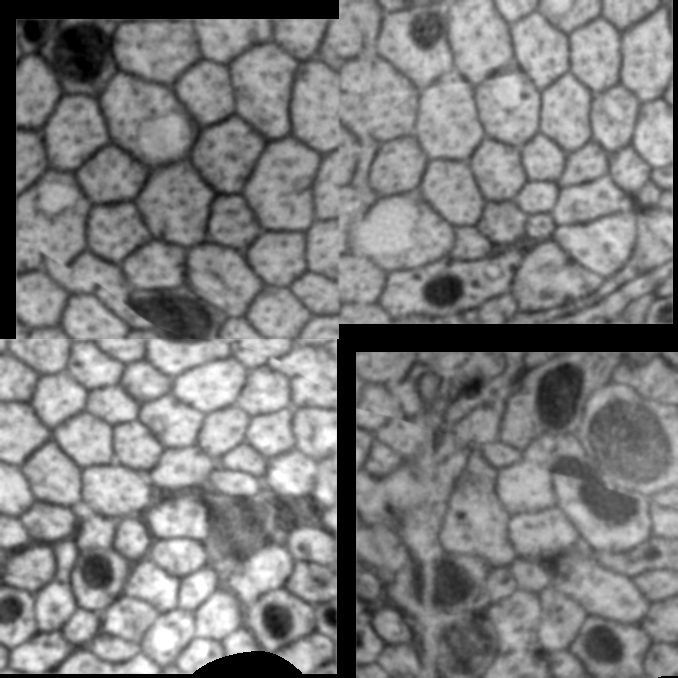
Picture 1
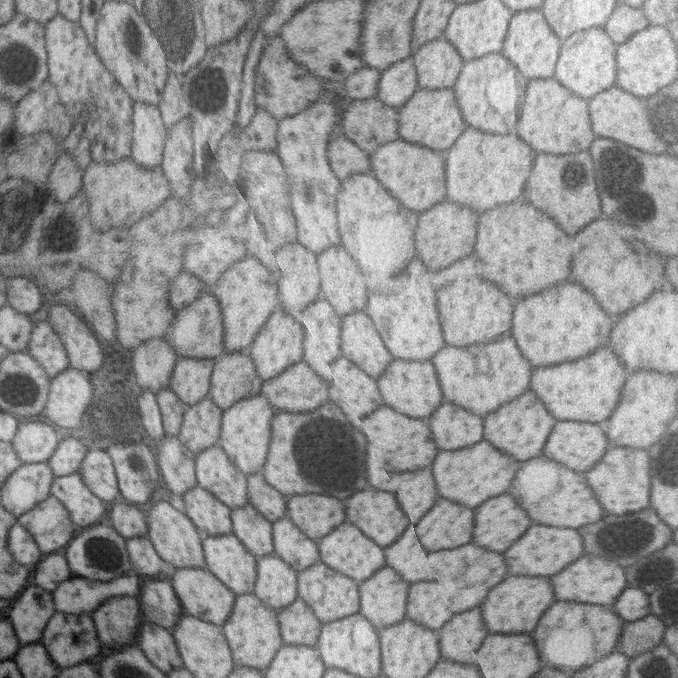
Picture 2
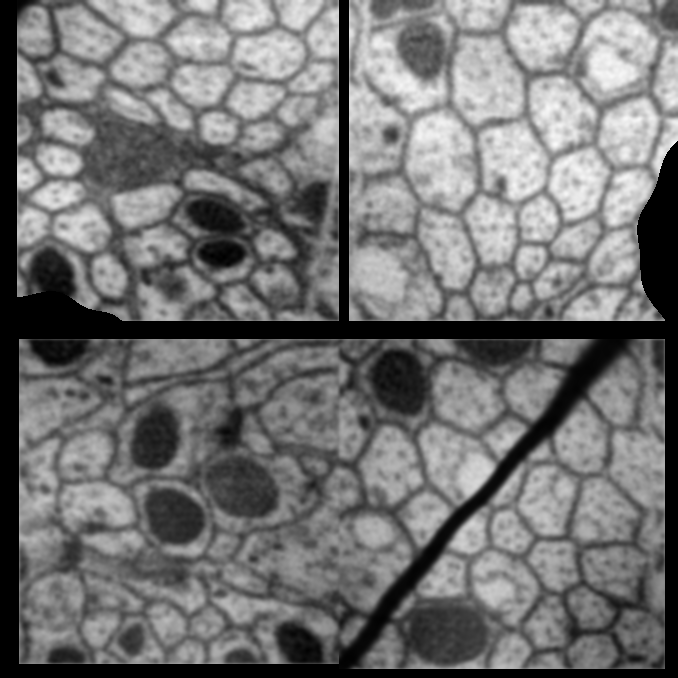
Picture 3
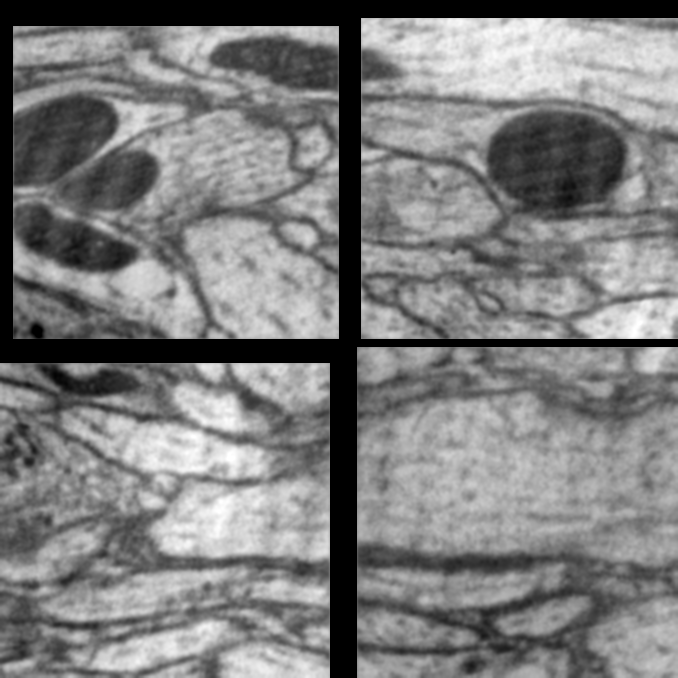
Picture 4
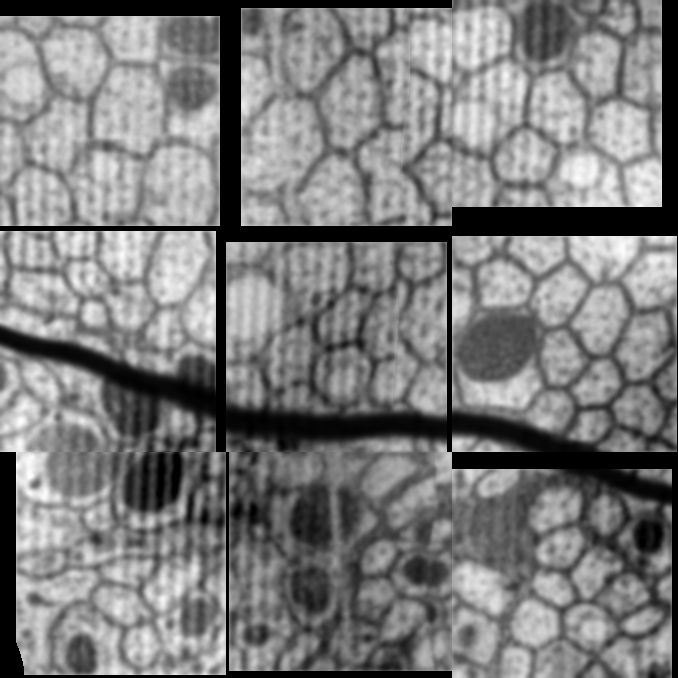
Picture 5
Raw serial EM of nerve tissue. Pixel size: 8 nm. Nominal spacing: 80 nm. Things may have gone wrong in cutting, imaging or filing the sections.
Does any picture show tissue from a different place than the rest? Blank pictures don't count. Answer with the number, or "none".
4

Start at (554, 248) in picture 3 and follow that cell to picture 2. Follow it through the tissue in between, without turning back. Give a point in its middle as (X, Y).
(434, 10)

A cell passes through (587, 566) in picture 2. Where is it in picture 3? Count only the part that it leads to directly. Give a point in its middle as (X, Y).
(347, 420)

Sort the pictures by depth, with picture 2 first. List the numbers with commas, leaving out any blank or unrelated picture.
2, 1, 5, 3

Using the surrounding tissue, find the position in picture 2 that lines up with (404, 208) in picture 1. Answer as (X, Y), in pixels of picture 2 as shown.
(398, 232)

